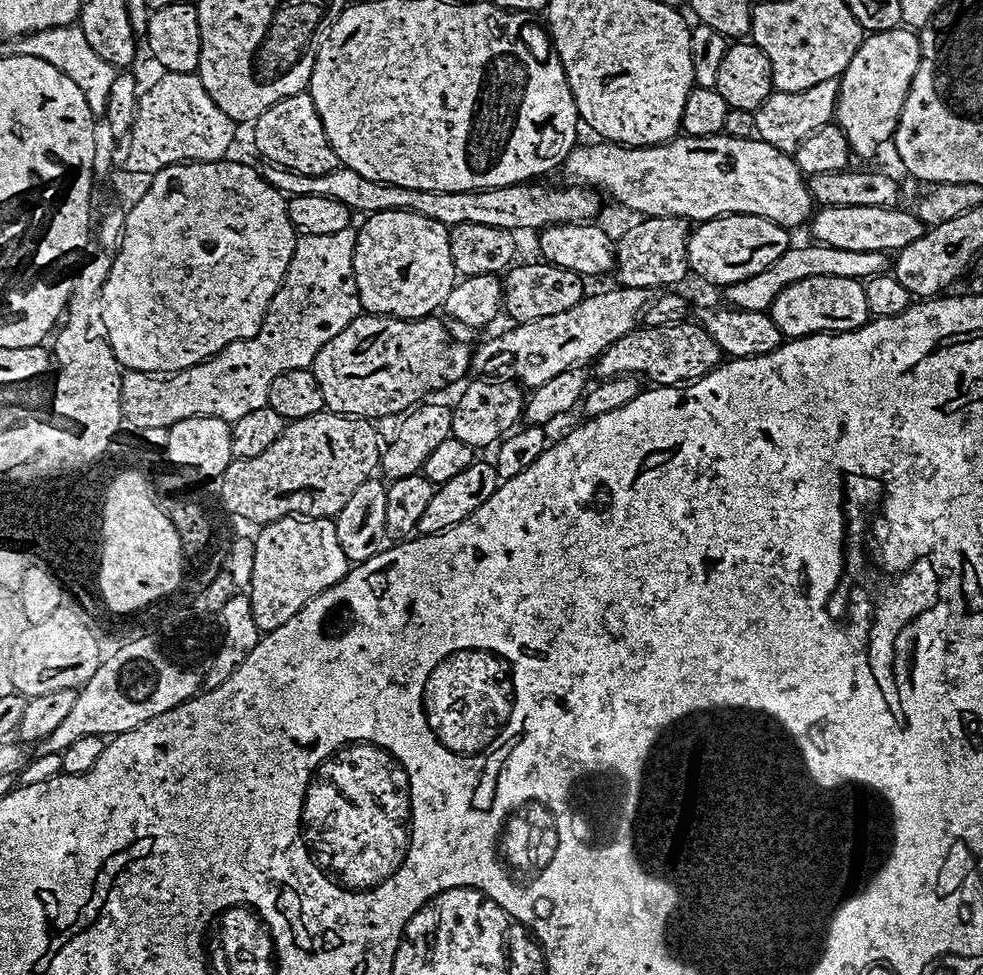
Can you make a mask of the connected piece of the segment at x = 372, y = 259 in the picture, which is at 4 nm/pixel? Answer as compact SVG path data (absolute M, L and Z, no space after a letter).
M386 210L385 212L373 212L367 217L364 229L356 232L356 254L359 257L356 270L356 289L360 295L360 304L363 311L377 316L397 316L399 320L421 320L423 316L431 316L437 310L443 309L450 290L458 283L456 260L452 256L452 237L448 225L442 222L434 222L417 212L403 212L402 210Z

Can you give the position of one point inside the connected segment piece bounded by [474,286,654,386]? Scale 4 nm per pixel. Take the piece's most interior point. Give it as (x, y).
(549, 346)

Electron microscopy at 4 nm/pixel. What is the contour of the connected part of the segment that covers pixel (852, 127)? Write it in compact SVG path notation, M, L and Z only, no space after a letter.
M901 26L865 35L854 58L850 58L850 66L839 77L834 117L857 157L874 155L879 144L887 140L889 143L895 137L896 124L919 65L920 37L913 29Z

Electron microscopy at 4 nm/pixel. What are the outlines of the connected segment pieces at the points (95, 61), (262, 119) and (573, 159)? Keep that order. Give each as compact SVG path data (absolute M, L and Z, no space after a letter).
M67 24L57 28L47 28L32 32L29 36L19 37L14 44L15 55L29 56L30 58L42 58L42 62L50 62L54 70L62 70L66 78L73 80L82 90L82 98L86 98L86 106L90 106L93 117L100 118L108 111L108 99L110 88L114 86L114 78L118 69L110 62L98 58L97 52L86 42L86 34L76 24Z
M307 91L274 102L274 106L270 106L254 121L254 128L257 150L273 165L289 168L303 176L330 174L338 166L334 150L326 138L322 118Z
M677 135L667 144L653 144L650 148L630 148L611 142L595 142L572 149L564 161L563 171L573 176L573 181L597 190L608 190L624 208L641 212L641 217L681 216L689 222L715 220L718 216L761 216L781 224L783 228L795 230L809 219L814 208L808 180L789 153L776 149L766 141L733 136Z

